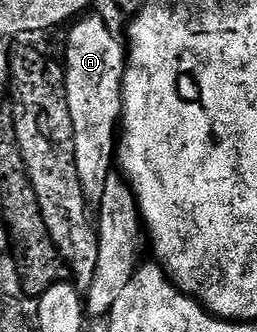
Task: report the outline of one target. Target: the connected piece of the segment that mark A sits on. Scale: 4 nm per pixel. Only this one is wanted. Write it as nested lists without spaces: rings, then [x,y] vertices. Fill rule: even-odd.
[[[82,16],[72,26],[74,29],[65,45],[63,68],[65,98],[75,127],[75,163],[85,199],[90,206],[97,207],[103,199],[103,187],[115,169],[115,138],[121,119],[121,88],[125,82],[127,49],[111,35],[99,16],[89,16]]]

